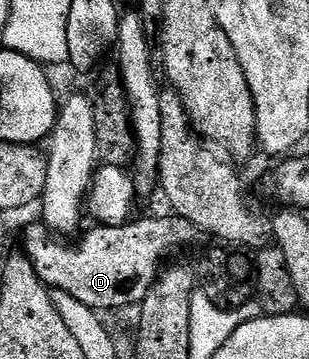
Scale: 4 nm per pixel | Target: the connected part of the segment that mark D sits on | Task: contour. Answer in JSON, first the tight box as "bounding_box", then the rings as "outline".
{"bounding_box":[23,215,197,311],"outline":[[[174,215],[167,217],[147,217],[144,221],[132,220],[125,225],[99,225],[91,229],[87,234],[84,232],[78,238],[79,245],[66,245],[62,236],[56,235],[42,223],[31,225],[23,233],[23,245],[29,260],[37,271],[37,275],[43,280],[48,289],[54,291],[60,289],[65,295],[73,295],[73,299],[81,299],[85,307],[96,311],[103,309],[127,309],[142,305],[145,295],[153,287],[161,270],[164,268],[166,259],[170,253],[178,249],[187,249],[197,238],[197,230],[185,219]]]}

